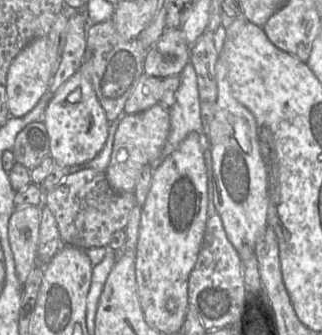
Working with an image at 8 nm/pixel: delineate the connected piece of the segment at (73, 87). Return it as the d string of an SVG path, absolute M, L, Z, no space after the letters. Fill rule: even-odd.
M78 71L52 95L43 114L50 140L50 155L65 167L92 160L102 150L108 137L109 121L91 82Z

